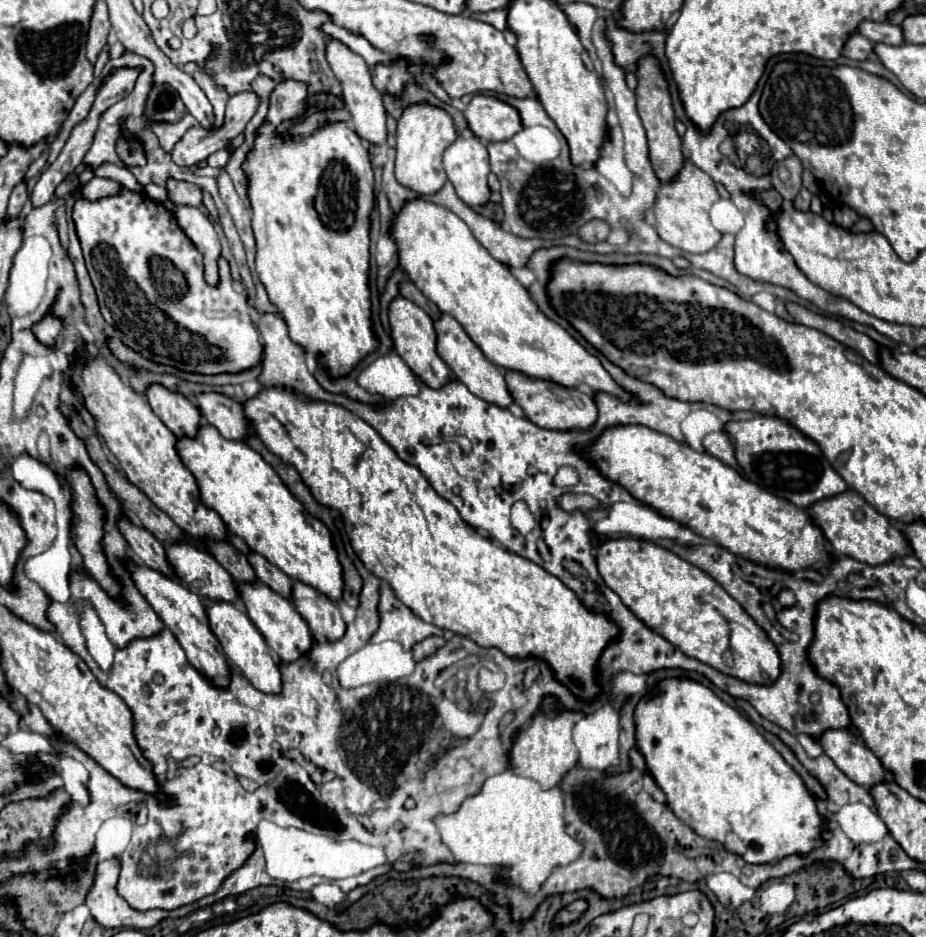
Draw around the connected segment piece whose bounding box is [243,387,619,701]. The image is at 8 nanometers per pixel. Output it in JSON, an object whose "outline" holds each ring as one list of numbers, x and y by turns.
{"outline":[[269,387,255,397,245,399,243,413,263,445,279,455,283,463,293,465,299,471,315,499,341,513,345,533,363,565,375,577,387,581,395,595,419,619,469,637,481,647,499,647,509,657,543,657,555,671,555,677,579,699,591,701,597,697,599,685,595,681,595,663,609,641,617,637,619,629,615,623,607,621,603,615,587,611,577,595,543,567,481,537,461,519,447,499,435,493,415,465,403,463,395,455,371,425,345,407,315,399,301,401,295,391,287,391,285,387]]}

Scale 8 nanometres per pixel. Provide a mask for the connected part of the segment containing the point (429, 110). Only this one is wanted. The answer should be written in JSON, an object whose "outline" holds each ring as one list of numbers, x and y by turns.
{"outline":[[413,103,403,109,403,115,397,119,397,159,395,159,395,177,401,185,417,191,419,195,431,195,437,193,443,183,447,181,441,155,443,151,457,139,457,131,453,125,451,115,435,107,431,103]]}

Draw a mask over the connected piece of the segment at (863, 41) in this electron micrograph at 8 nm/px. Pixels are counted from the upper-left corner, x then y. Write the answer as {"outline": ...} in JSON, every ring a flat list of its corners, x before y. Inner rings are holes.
{"outline":[[851,33,847,37,847,43,843,45,843,55,849,59,861,61,861,59,867,59,871,53,873,53,873,43,859,33]]}

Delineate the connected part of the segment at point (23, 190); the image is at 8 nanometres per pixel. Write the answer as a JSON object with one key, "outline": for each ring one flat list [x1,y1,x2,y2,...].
{"outline":[[21,181,21,183,13,189,13,193,11,193,9,209,7,209,7,219,17,217,19,211,21,211,21,207,23,207,23,203,25,203,27,199,29,199,29,193,27,193,27,181]]}

